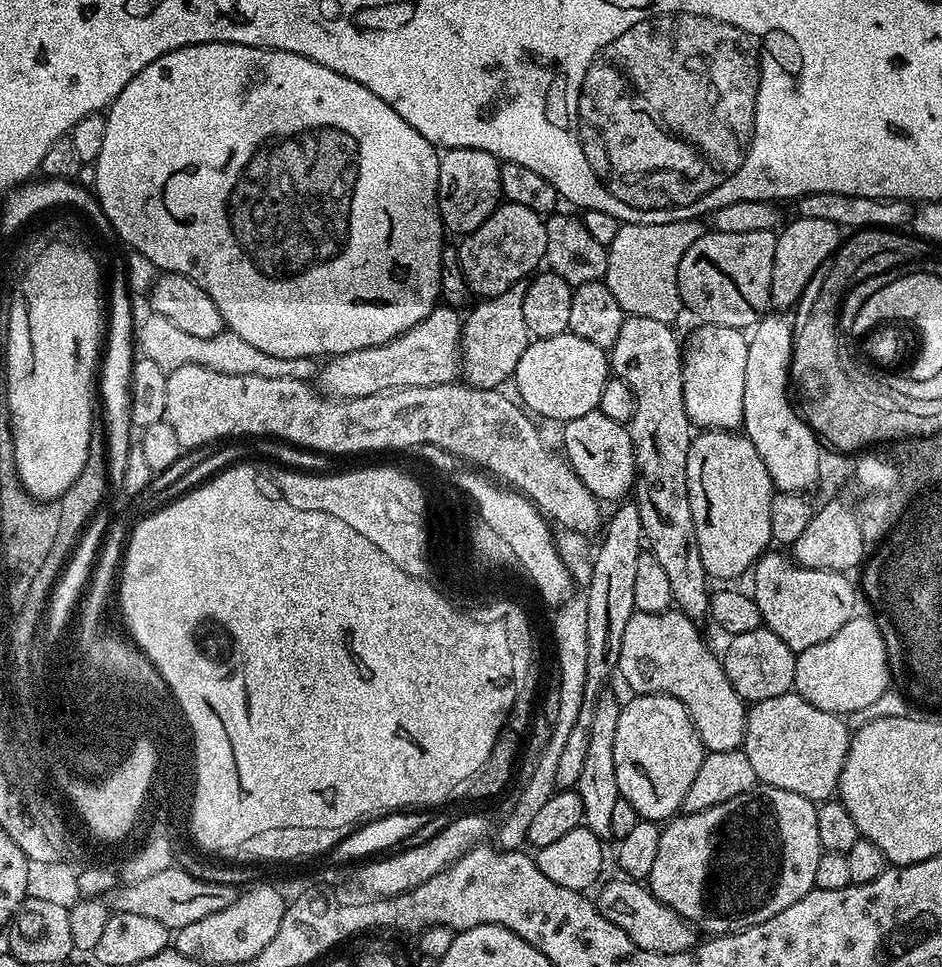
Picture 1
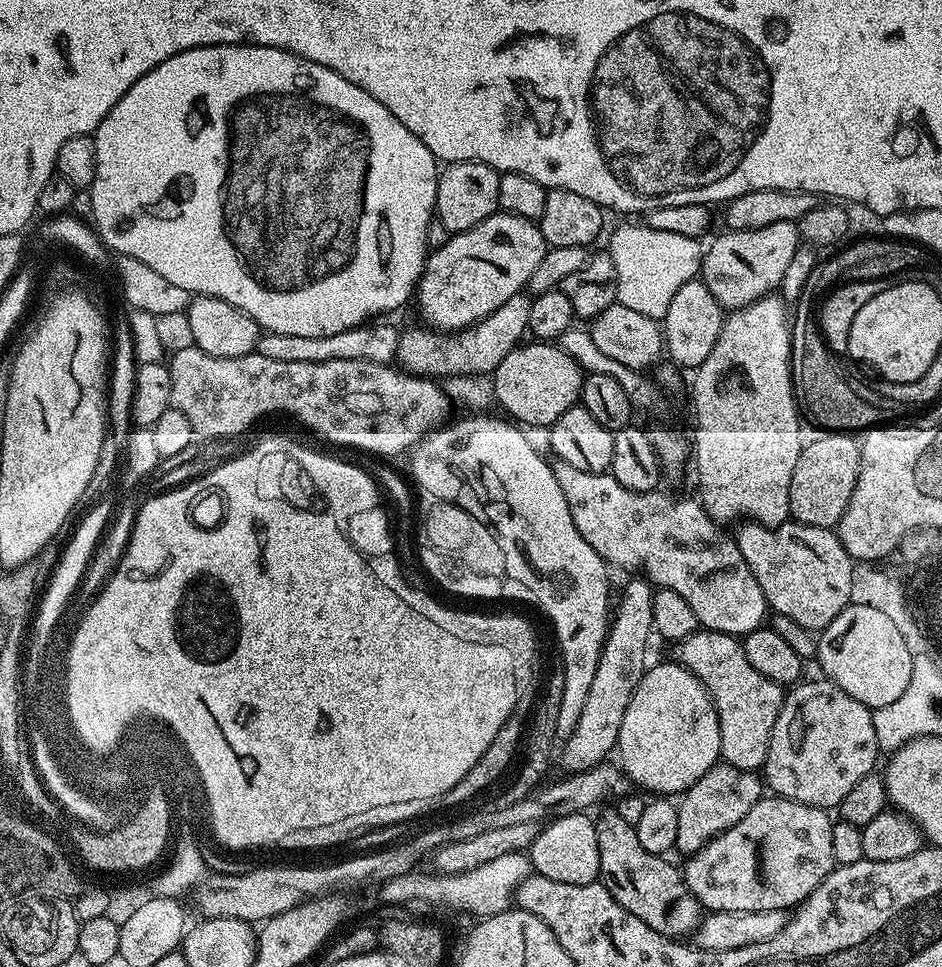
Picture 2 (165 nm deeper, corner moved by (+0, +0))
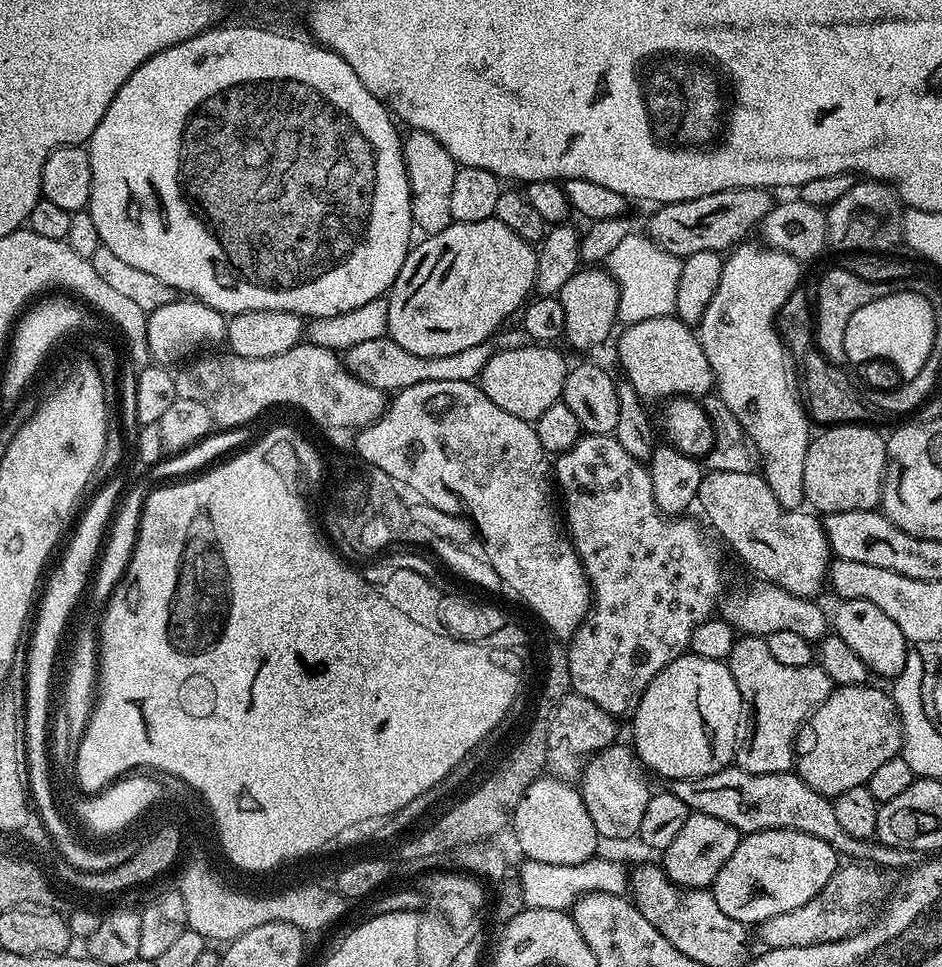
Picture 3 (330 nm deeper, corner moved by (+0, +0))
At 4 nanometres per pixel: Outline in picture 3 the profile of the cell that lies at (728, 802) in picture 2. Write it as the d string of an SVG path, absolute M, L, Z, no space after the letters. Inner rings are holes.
M689 811L686 823L675 836L674 842L664 848L663 870L668 879L673 880L679 888L711 889L718 878L718 870L722 870L722 866L730 862L730 854L734 854L741 838L742 833L730 823L708 814Z

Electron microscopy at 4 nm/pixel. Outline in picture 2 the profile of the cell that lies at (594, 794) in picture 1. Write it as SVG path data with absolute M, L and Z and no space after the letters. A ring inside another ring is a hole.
M608 810L595 817L598 834L600 876L606 890L634 918L642 918L650 930L673 938L688 938L695 933L702 919L698 898L686 886L683 871L658 854L650 854L638 842L636 825L626 822L622 814Z

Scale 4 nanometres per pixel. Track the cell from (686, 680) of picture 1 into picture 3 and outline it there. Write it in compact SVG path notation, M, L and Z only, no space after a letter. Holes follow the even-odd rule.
M741 635L726 659L734 682L738 682L740 697L752 707L752 733L748 740L739 741L734 757L735 767L754 775L787 772L794 764L796 733L812 711L834 689L832 679L815 663L806 666L782 666L770 654L770 646L763 636Z

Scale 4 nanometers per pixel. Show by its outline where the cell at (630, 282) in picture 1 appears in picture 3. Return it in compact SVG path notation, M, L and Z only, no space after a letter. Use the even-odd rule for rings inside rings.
M633 234L622 238L622 243L608 255L606 261L606 271L616 279L620 291L618 320L621 325L646 322L646 318L662 318L675 313L680 261L681 257L668 253L647 235Z

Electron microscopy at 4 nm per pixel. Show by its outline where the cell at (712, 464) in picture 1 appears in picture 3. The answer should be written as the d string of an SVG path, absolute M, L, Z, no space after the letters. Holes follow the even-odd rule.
M741 242L727 253L722 266L722 278L706 314L702 314L698 325L700 345L710 362L710 370L715 391L720 403L724 404L738 418L744 427L753 449L764 459L762 475L774 492L774 498L784 508L799 509L805 503L803 492L803 470L805 469L806 452L810 441L808 424L810 417L802 403L801 397L792 389L792 380L788 377L789 357L786 355L784 341L777 332L776 316L780 307L790 298L793 291L801 287L801 261L795 260L777 248L770 248L763 243L748 244Z

